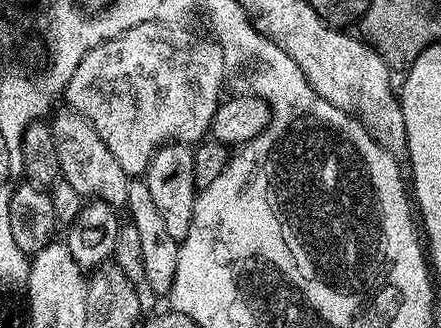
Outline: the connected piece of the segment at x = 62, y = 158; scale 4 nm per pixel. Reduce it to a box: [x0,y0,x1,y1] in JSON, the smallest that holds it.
[49,111,129,209]

